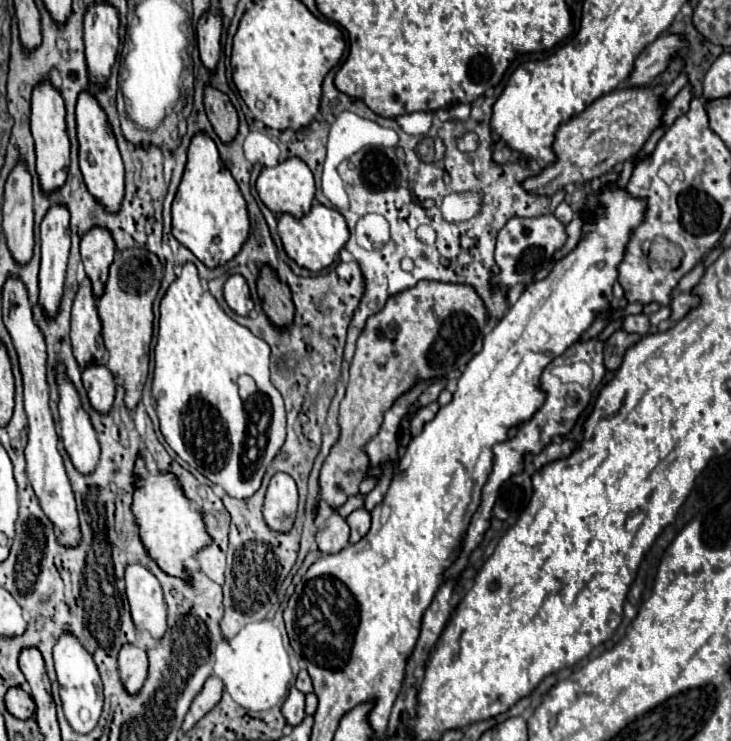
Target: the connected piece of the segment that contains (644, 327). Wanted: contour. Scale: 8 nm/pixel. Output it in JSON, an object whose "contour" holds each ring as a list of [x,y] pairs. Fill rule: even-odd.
{"contour":[[[645,313],[639,315],[627,315],[623,319],[623,329],[631,331],[631,333],[639,333],[639,335],[647,335],[649,331],[649,319]]]}

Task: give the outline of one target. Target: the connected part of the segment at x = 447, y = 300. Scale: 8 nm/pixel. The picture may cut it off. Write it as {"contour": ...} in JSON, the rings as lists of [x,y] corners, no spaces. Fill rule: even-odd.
{"contour":[[[419,281],[415,287],[405,289],[397,295],[391,295],[385,307],[371,315],[365,323],[357,339],[357,349],[349,369],[349,385],[347,393],[339,405],[339,439],[331,447],[329,457],[323,463],[319,485],[321,485],[321,499],[329,501],[331,507],[343,505],[351,495],[357,495],[359,483],[367,475],[367,455],[363,455],[363,443],[379,433],[383,423],[383,413],[395,403],[395,399],[407,393],[419,379],[431,377],[445,377],[453,369],[461,369],[467,365],[471,355],[481,351],[483,345],[483,331],[487,325],[487,309],[483,299],[471,285],[461,283],[443,283],[443,281]]]}

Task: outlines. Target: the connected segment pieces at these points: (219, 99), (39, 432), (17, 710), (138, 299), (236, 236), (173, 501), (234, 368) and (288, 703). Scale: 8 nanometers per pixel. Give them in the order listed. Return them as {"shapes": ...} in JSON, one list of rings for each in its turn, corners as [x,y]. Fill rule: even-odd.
{"shapes":[[[[213,87],[205,89],[205,113],[213,125],[213,131],[223,143],[231,143],[237,135],[237,111],[229,97]]],[[[7,279],[3,287],[3,323],[13,339],[13,345],[19,357],[21,377],[23,377],[23,401],[25,401],[25,413],[29,417],[29,441],[25,447],[27,477],[31,481],[31,487],[39,499],[43,513],[57,527],[57,541],[63,547],[77,547],[81,541],[81,531],[79,531],[75,499],[73,499],[71,483],[69,479],[65,479],[63,459],[57,449],[59,435],[55,431],[55,423],[49,411],[49,385],[45,379],[45,365],[47,365],[45,339],[33,321],[31,307],[27,301],[27,289],[23,287],[23,283],[19,283],[19,279]]],[[[11,687],[7,691],[5,707],[17,719],[31,719],[35,715],[35,703],[31,703],[31,695],[21,687]]],[[[145,249],[117,251],[115,261],[109,267],[109,281],[103,297],[97,301],[101,319],[101,337],[107,349],[107,367],[121,381],[125,389],[127,411],[141,403],[143,385],[149,367],[149,345],[153,333],[153,299],[163,279],[163,267],[157,255]]],[[[195,135],[191,139],[183,179],[171,205],[171,217],[173,237],[209,269],[231,261],[249,237],[245,199],[235,179],[221,163],[215,143],[205,135]]],[[[141,453],[135,459],[133,473],[135,473],[133,483],[135,493],[131,511],[135,517],[135,525],[139,527],[139,537],[147,555],[159,565],[161,571],[173,577],[181,577],[189,583],[191,573],[185,569],[185,561],[193,559],[201,549],[213,543],[205,529],[203,513],[193,507],[193,501],[183,493],[179,479],[173,473],[149,471]]],[[[193,263],[183,265],[181,277],[169,285],[159,303],[159,331],[153,359],[153,399],[157,403],[161,433],[169,447],[209,481],[221,485],[229,497],[251,497],[261,487],[265,469],[285,443],[285,407],[279,391],[269,381],[269,345],[255,337],[247,327],[241,327],[225,315],[215,297],[201,289],[201,281]],[[239,375],[251,375],[257,381],[257,389],[271,403],[271,411],[259,413],[259,423],[255,423],[243,407],[237,387]]],[[[291,687],[287,699],[285,699],[283,707],[281,707],[283,717],[287,719],[289,725],[299,725],[303,721],[303,717],[305,717],[303,709],[305,709],[305,695],[299,689]]]]}

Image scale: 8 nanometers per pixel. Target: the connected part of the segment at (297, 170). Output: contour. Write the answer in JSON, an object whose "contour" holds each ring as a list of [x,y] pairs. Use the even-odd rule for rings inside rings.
{"contour":[[[289,157],[285,161],[281,161],[277,167],[265,167],[257,179],[257,193],[259,199],[265,203],[265,207],[269,211],[273,211],[275,215],[283,215],[289,213],[295,219],[301,219],[303,215],[309,213],[311,203],[315,199],[315,181],[313,181],[313,173],[307,167],[305,161],[301,161],[299,157]]]}

